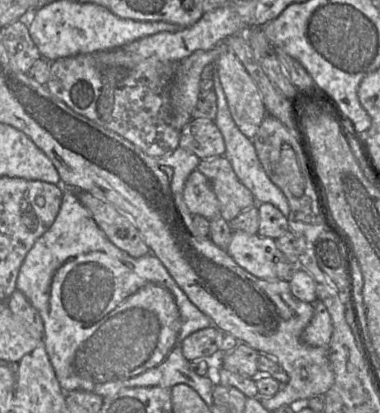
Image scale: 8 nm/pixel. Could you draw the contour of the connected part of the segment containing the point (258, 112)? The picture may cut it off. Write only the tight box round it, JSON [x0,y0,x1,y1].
[216,51,267,139]

